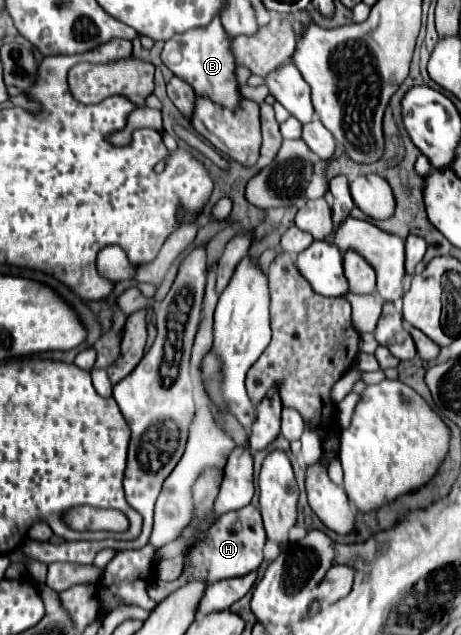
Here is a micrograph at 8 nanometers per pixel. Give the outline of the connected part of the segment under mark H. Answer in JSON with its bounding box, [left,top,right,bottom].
[150,505,266,603]

